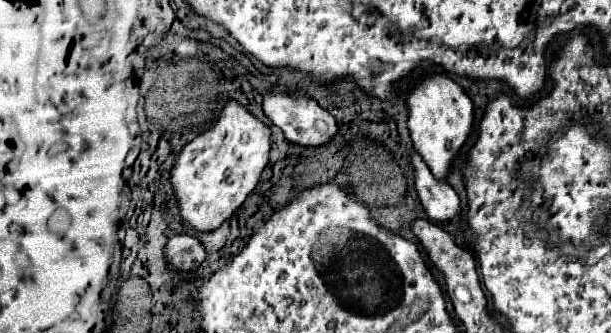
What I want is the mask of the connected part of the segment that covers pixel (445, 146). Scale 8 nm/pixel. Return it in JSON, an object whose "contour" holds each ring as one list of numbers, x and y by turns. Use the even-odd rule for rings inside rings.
{"contour":[[433,74,427,78,421,78,419,82,411,84,407,90,407,106,409,106,409,130,415,144,415,150,421,154,423,162,429,166,429,170,439,178,447,180,449,168,457,156,457,152,467,142,471,130,473,130,473,102,471,98,461,90,459,84,455,84,445,74]]}

